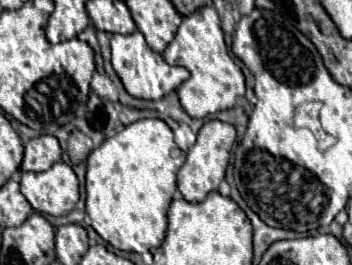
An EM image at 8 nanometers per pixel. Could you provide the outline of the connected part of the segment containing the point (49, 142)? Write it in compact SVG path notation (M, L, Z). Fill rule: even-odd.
M39 135L25 143L21 171L47 171L57 161L61 161L59 141L51 135Z

